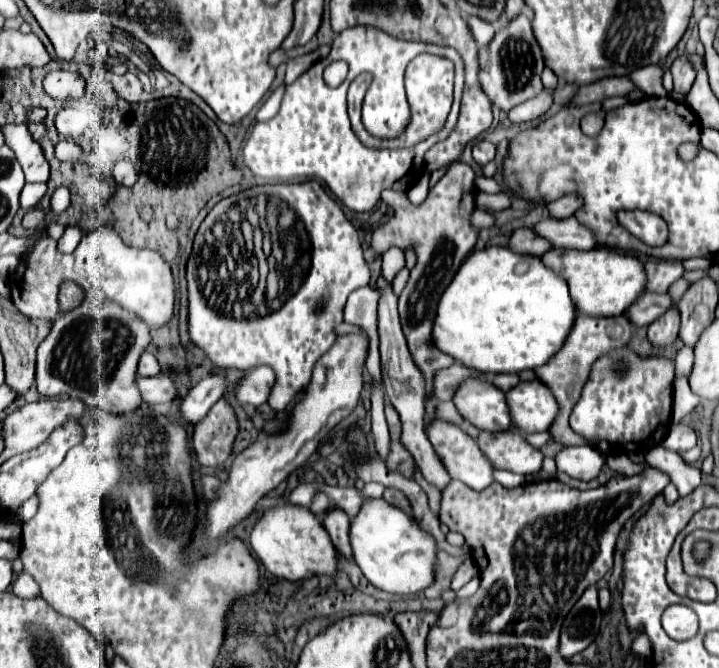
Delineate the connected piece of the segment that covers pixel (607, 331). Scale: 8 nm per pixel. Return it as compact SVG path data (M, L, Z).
M582 313L576 317L576 327L572 327L572 335L568 337L568 343L564 343L564 351L560 351L560 355L554 355L544 367L536 369L538 379L544 381L544 385L556 395L556 399L560 403L560 419L550 427L554 441L558 441L562 445L588 445L588 441L584 437L580 437L578 433L574 433L570 429L570 425L568 425L570 411L576 405L576 401L580 399L582 387L588 381L590 369L596 363L596 359L600 359L602 355L608 355L612 349L626 347L632 341L632 335L634 335L634 329L632 329L632 321L628 319L628 315L592 317L592 315Z

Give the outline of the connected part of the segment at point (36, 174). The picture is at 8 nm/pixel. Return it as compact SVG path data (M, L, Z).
M8 125L2 129L6 137L6 145L14 151L18 163L22 165L22 171L26 175L26 181L48 181L50 167L48 161L42 155L42 149L36 141L32 141L32 135L28 133L26 125Z

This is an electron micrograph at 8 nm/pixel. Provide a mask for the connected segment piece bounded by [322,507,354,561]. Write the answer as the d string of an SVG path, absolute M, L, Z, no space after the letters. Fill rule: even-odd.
M334 507L326 513L322 523L324 523L326 533L330 535L330 541L336 549L336 553L346 557L348 561L354 561L352 545L350 545L350 519L348 519L348 515Z

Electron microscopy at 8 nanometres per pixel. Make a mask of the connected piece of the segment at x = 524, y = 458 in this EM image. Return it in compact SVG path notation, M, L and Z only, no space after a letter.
M482 431L478 445L496 469L506 469L520 475L534 475L542 469L540 449L532 447L518 431Z

